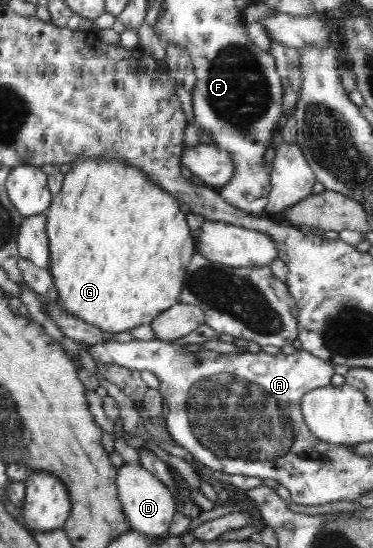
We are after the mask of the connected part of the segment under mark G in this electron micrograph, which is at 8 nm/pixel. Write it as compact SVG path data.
M77 158L72 161L71 169L64 174L63 185L45 211L47 218L46 234L49 238L49 253L51 265L49 271L53 285L57 289L59 305L72 313L73 316L95 325L110 333L129 331L138 325L150 325L160 313L180 302L179 296L183 287L187 266L196 251L196 244L191 237L191 230L187 226L186 214L179 208L179 201L167 190L151 182L149 175L137 166L129 165L121 160L99 160L99 158Z

